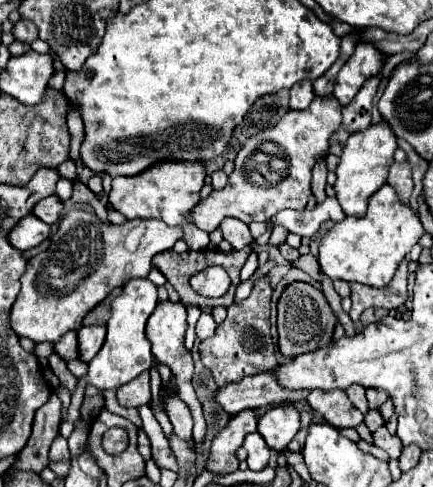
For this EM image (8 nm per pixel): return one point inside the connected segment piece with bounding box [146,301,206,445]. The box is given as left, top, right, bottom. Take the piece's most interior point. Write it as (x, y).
(166, 328)

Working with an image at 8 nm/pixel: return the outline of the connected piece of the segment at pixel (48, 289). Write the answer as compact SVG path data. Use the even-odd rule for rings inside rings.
M70 211L62 217L58 231L50 237L50 247L28 261L26 273L22 275L22 289L10 313L10 325L20 337L28 337L34 343L58 341L64 333L80 329L84 315L96 307L114 287L122 287L132 277L148 277L152 269L152 257L160 251L172 249L172 245L182 239L182 227L168 227L158 219L132 219L122 225L112 225L102 221L96 213ZM134 233L134 251L126 249L126 237Z

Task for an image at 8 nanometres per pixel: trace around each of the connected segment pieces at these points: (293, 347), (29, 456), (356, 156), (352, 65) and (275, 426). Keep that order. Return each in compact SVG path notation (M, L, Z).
M292 283L284 289L280 301L278 301L278 333L280 333L280 353L284 357L296 357L302 353L316 351L320 347L326 347L332 341L332 333L338 319L334 311L330 309L326 297L322 291L308 283Z
M52 393L50 401L36 411L32 437L26 443L26 447L18 453L18 461L12 465L12 469L26 469L26 471L42 471L48 465L48 449L58 433L60 425L60 399L56 393Z
M384 121L378 125L370 125L362 133L350 135L350 139L340 155L340 161L336 167L336 183L334 183L336 199L338 199L340 207L344 207L346 217L364 217L370 195L374 195L374 191L386 183L388 169L394 163L392 155L394 155L396 147L398 147L396 135Z
M358 43L352 57L340 69L334 83L334 97L340 105L348 105L358 93L362 83L382 69L384 55L368 43Z
M272 405L258 419L258 433L270 449L284 451L300 429L300 413L292 405Z

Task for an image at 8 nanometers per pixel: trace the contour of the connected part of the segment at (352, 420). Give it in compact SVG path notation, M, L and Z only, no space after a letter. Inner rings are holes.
M314 389L308 395L308 405L336 429L358 427L364 421L364 415L350 403L346 393L340 389L336 391Z

